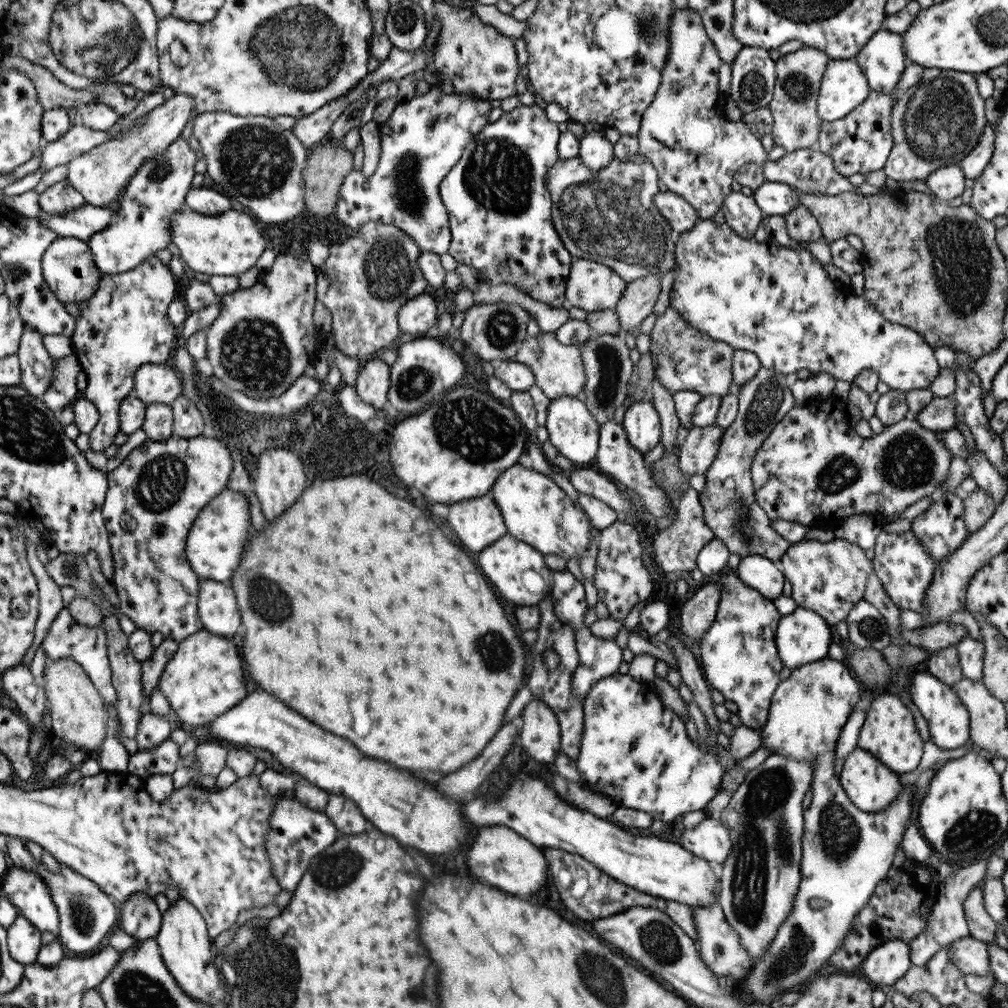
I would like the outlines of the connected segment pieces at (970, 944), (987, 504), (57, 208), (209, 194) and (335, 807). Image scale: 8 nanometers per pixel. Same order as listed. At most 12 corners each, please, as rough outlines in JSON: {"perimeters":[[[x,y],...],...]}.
{"perimeters":[[[971,936],[948,944],[948,959],[964,976],[986,975],[989,953]],[[976,488],[962,496],[968,532],[979,530],[996,509]],[[67,180],[37,197],[40,210],[63,214],[84,205]],[[205,183],[191,187],[184,204],[192,211],[216,215],[231,208],[231,200]],[[329,794],[323,812],[339,834],[369,827],[359,807]]]}

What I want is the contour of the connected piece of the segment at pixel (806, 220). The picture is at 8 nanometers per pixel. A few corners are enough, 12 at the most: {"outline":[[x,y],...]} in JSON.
{"outline":[[799,204],[782,217],[789,239],[822,240],[820,226]]}

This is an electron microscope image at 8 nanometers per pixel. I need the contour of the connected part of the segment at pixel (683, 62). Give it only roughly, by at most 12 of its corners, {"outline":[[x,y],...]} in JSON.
{"outline":[[676,9],[638,153],[699,219],[721,210],[750,240],[763,214],[730,191],[763,166],[726,120],[722,60],[699,15]]}

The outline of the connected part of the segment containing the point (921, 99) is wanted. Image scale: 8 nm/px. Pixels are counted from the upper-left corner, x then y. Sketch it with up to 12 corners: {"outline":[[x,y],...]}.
{"outline":[[942,70],[890,113],[882,172],[924,181],[975,147],[985,101]]}

